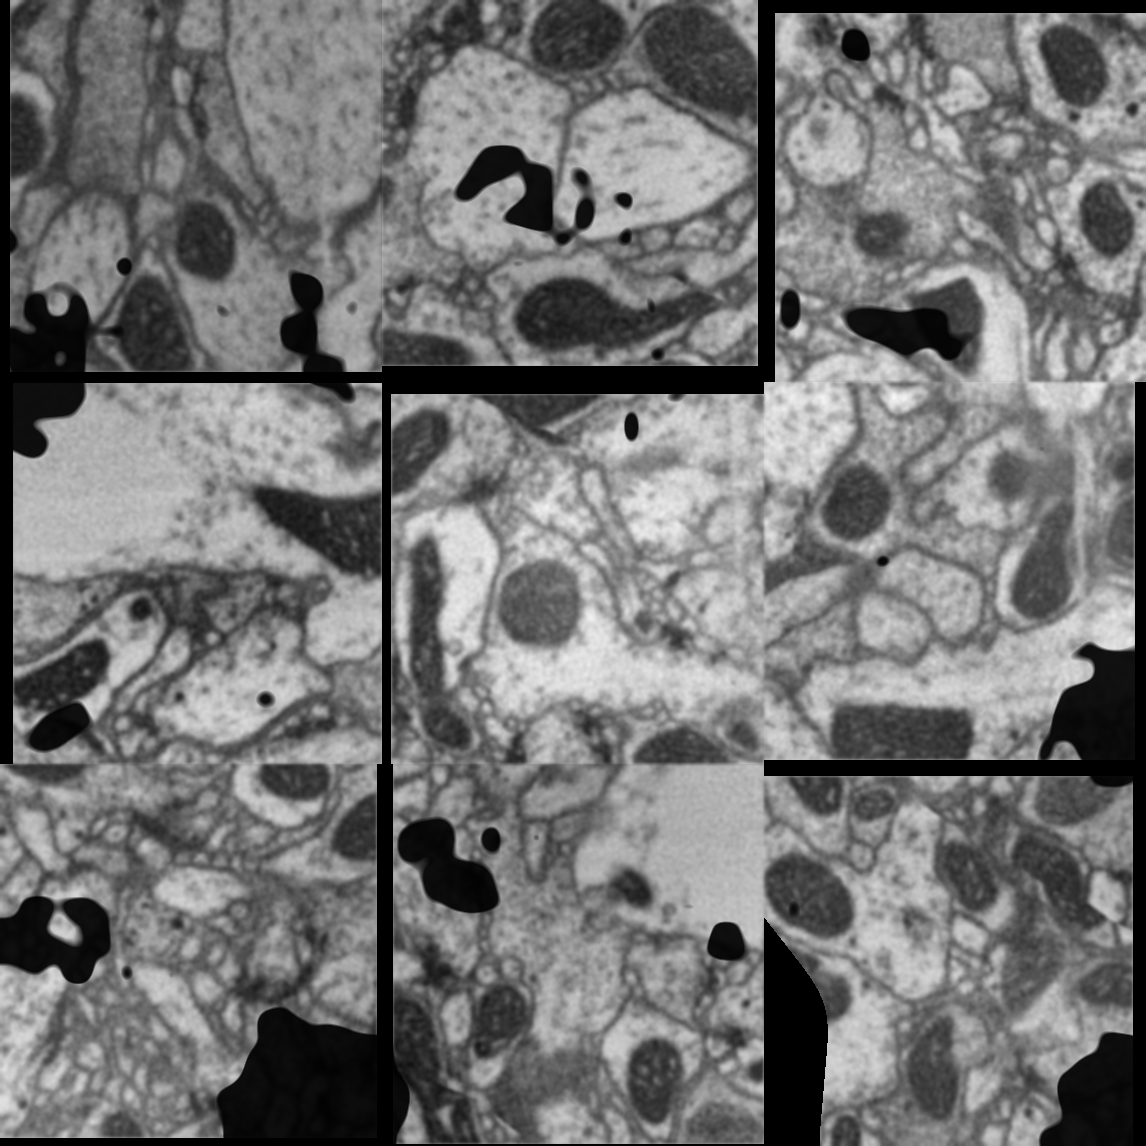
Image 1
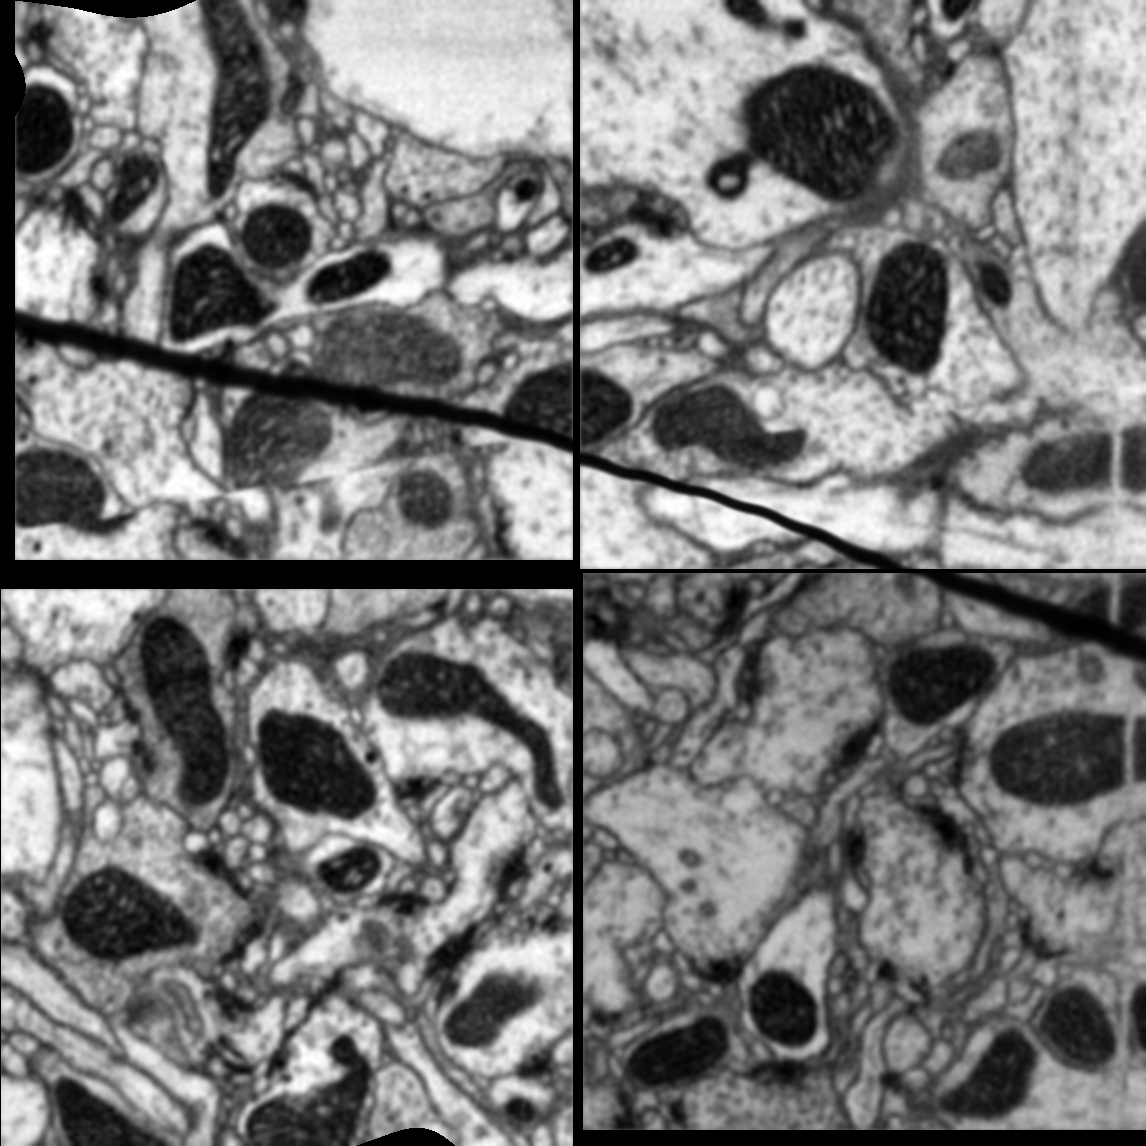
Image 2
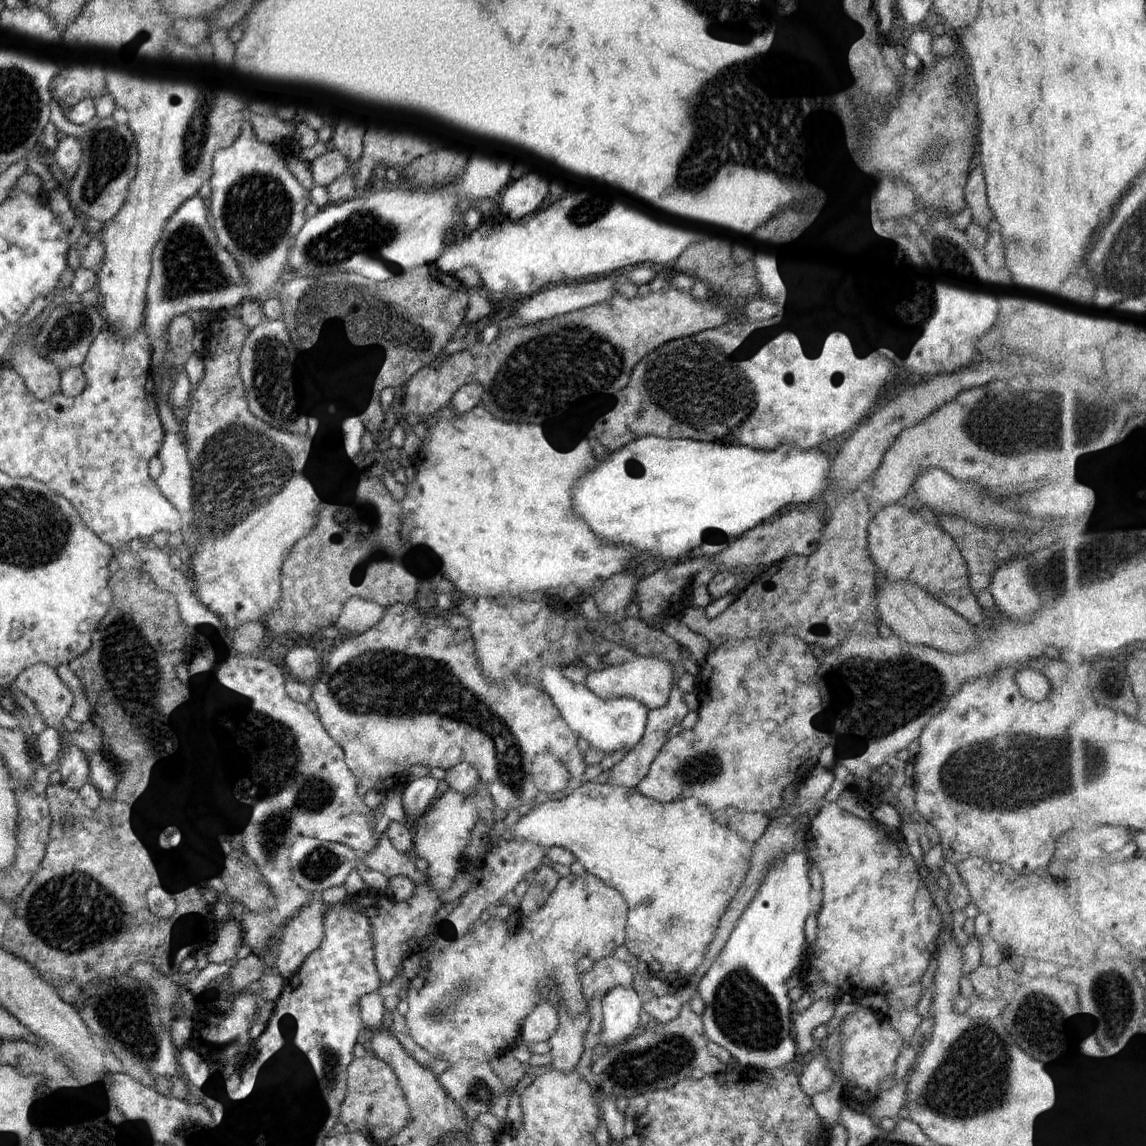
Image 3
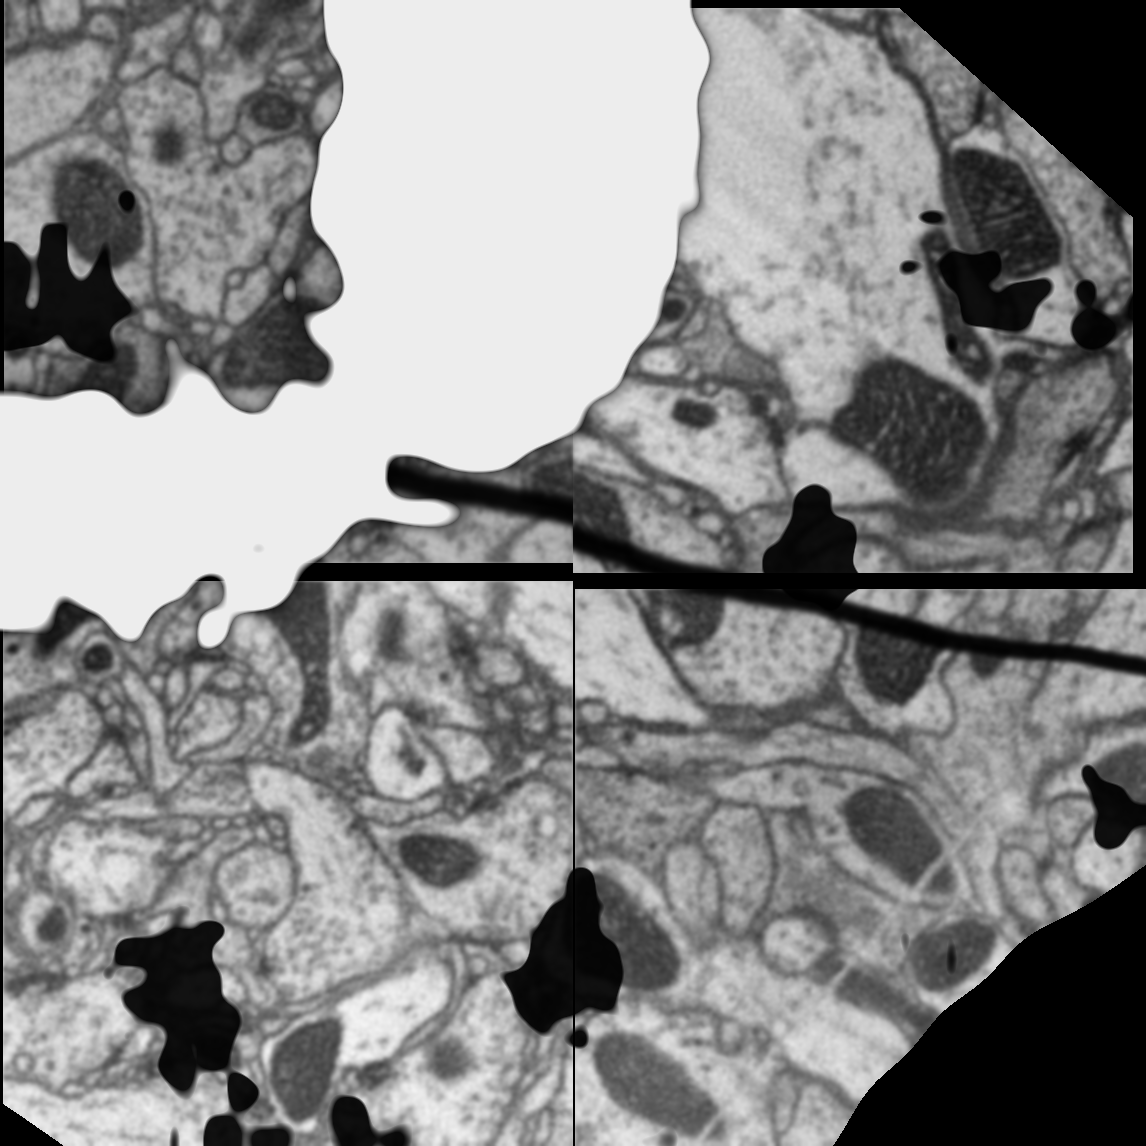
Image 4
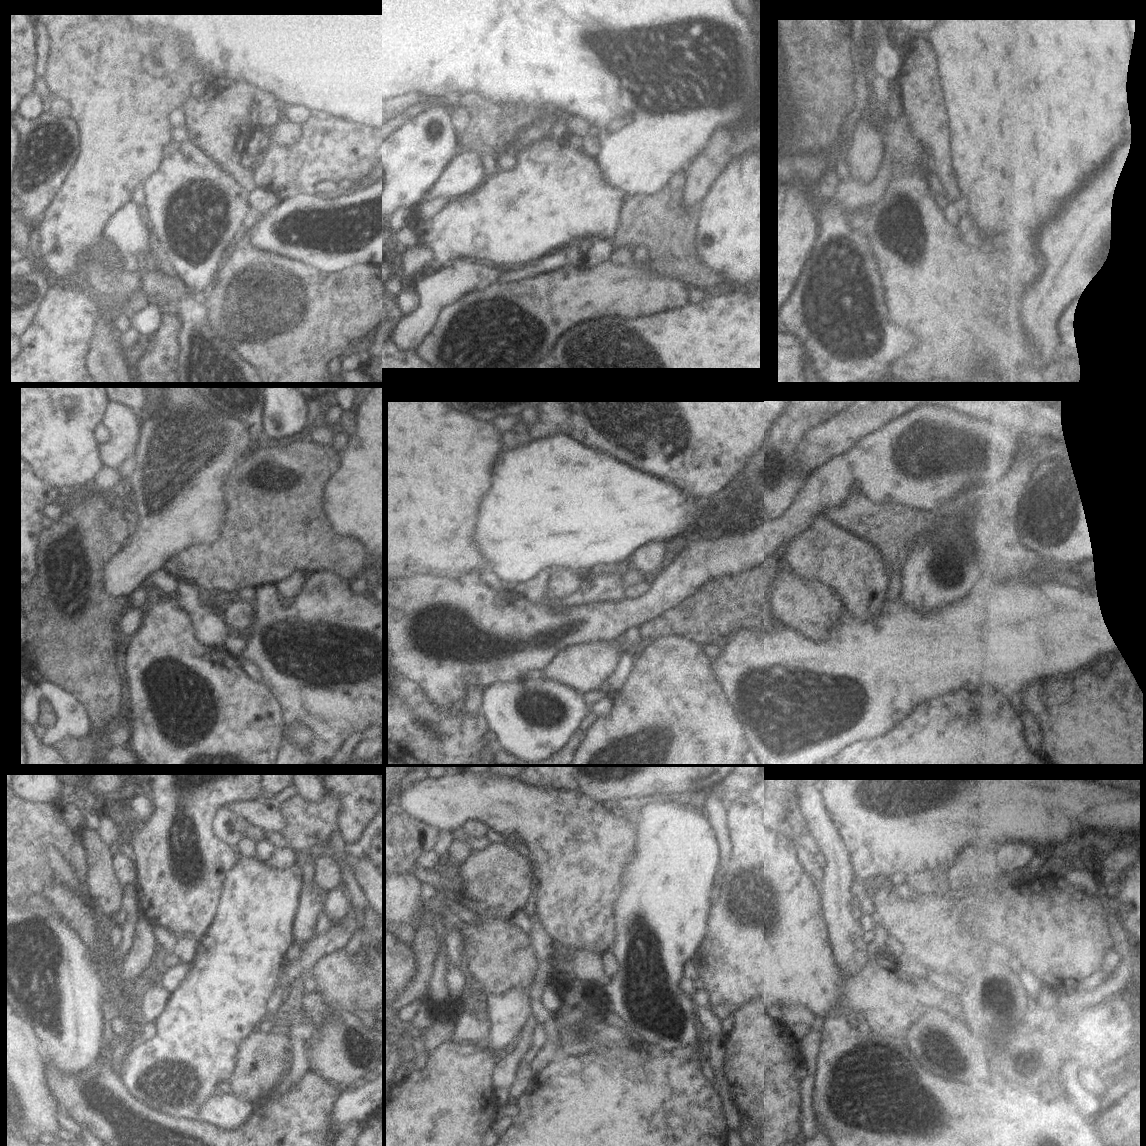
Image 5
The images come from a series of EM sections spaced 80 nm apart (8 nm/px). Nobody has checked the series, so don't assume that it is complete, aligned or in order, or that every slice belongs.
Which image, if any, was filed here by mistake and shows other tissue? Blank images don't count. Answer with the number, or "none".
none

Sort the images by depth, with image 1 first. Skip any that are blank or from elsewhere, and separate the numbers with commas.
1, 5, 4, 3, 2

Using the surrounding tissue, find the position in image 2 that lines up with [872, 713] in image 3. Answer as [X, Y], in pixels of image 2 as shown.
[924, 697]

